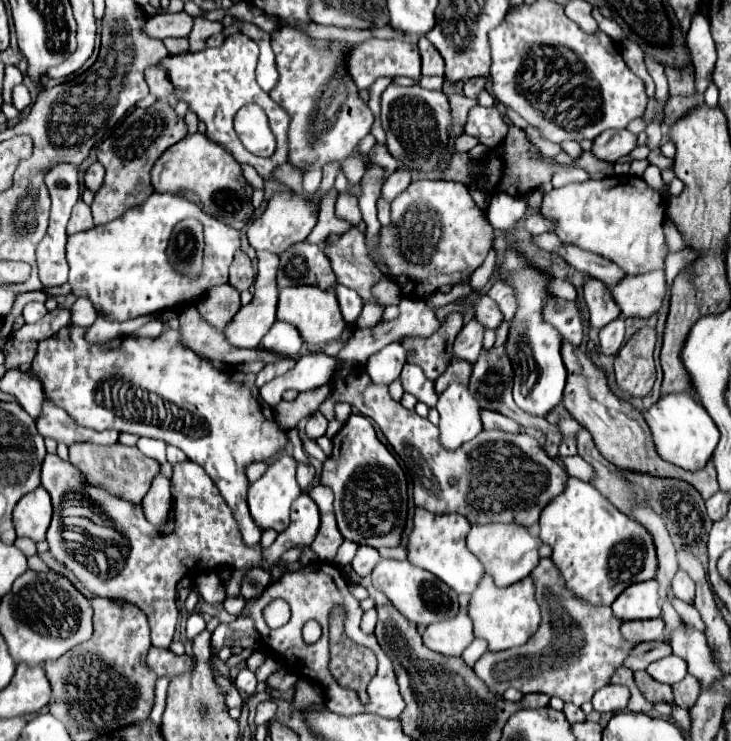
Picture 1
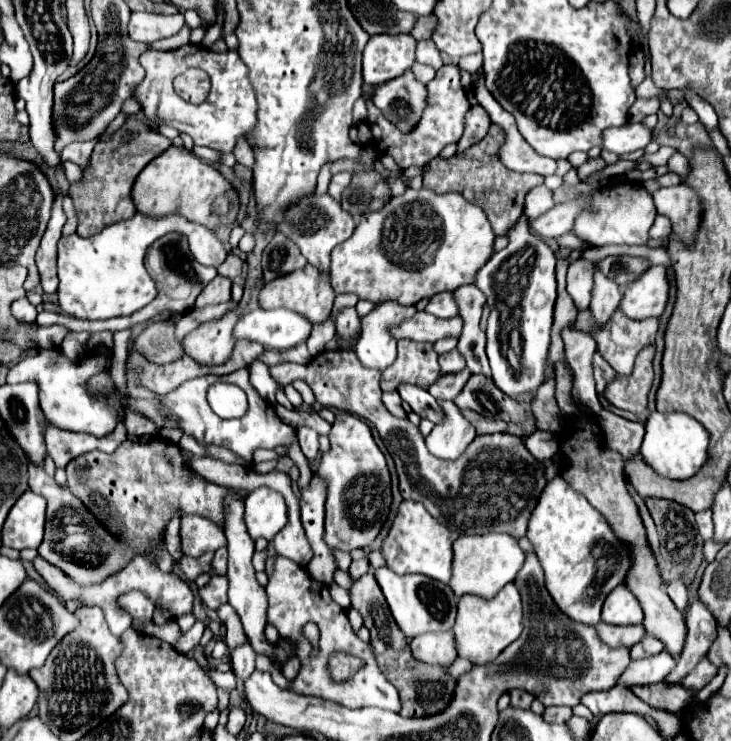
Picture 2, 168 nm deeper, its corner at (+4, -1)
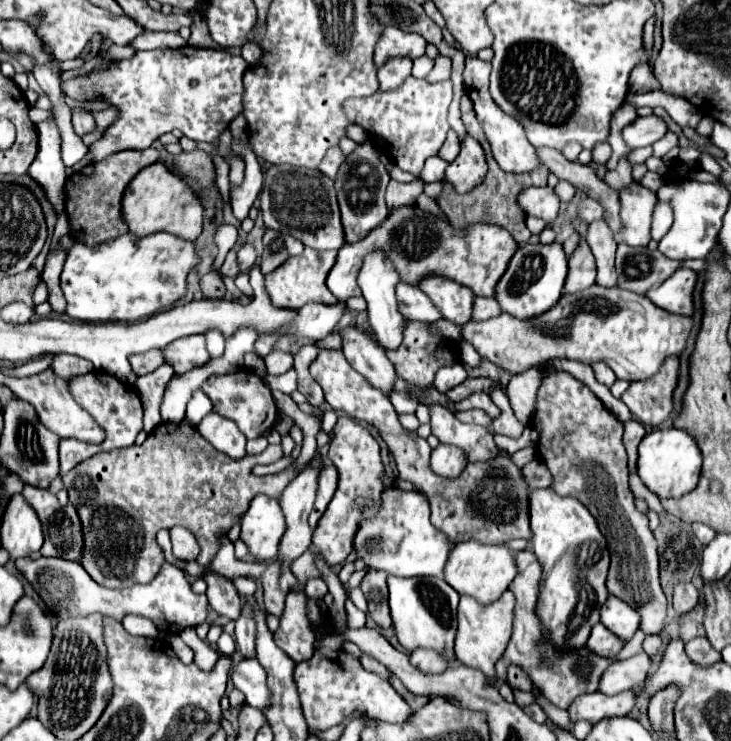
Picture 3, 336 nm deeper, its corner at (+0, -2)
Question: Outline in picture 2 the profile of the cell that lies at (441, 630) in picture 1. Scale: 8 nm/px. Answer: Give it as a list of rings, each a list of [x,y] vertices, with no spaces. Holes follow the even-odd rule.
[[[432,632],[416,636],[410,644],[414,660],[438,666],[450,666],[456,660],[454,634],[452,632]]]

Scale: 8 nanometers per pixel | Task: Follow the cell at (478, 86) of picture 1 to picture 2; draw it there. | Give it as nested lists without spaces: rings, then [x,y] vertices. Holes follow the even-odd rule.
[[[470,54],[470,56],[464,56],[460,58],[458,66],[470,74],[476,74],[482,70],[482,54]]]

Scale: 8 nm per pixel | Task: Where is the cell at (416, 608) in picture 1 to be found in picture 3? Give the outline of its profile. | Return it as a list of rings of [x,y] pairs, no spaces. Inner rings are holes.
[[[388,577],[390,611],[398,641],[406,649],[436,647],[452,651],[456,635],[456,607],[458,593],[440,577]]]

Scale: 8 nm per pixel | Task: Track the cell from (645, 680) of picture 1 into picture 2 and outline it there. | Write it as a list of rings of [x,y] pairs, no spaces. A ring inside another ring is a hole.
[[[648,684],[648,686],[634,686],[630,688],[640,700],[648,702],[654,708],[664,708],[668,712],[680,712],[692,700],[692,694],[682,688],[680,684]]]

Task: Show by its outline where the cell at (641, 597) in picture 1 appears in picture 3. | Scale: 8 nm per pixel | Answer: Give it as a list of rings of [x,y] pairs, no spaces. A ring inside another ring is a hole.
[[[608,595],[606,603],[600,607],[600,621],[624,641],[632,639],[632,635],[640,627],[640,615],[628,603],[614,595]]]

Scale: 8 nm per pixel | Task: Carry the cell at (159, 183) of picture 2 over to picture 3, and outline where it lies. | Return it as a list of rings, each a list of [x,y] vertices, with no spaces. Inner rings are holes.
[[[156,161],[144,167],[126,187],[124,199],[124,219],[134,231],[134,235],[150,235],[154,231],[166,231],[178,235],[186,241],[198,239],[204,227],[204,203],[200,195],[174,173],[174,169],[166,167],[162,161]]]

